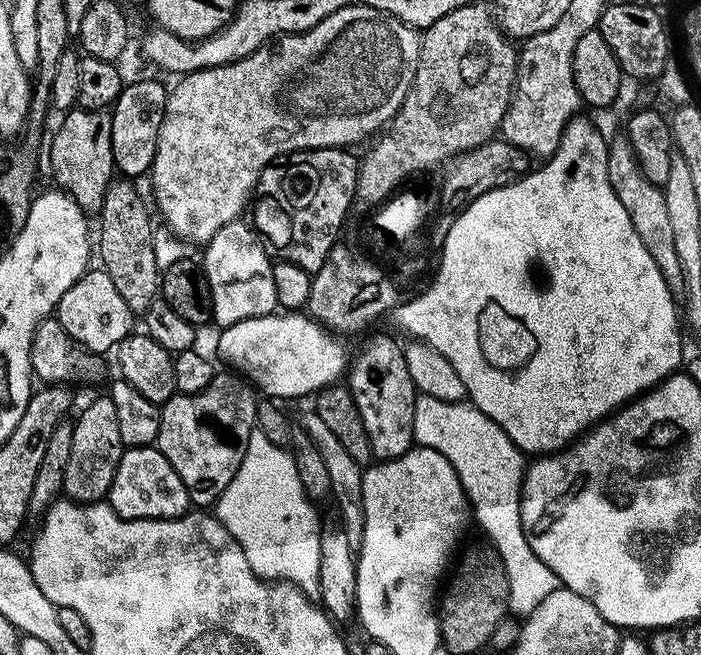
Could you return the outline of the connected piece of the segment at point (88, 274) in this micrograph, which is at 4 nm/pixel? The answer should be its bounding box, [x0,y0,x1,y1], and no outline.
[54,270,134,350]

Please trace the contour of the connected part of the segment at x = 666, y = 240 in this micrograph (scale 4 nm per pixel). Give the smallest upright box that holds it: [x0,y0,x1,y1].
[607,139,684,290]

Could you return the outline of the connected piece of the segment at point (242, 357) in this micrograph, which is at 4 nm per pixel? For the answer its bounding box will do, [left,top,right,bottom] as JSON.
[216,310,346,397]

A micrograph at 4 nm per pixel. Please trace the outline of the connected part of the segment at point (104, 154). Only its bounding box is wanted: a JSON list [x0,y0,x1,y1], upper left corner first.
[50,106,114,213]

